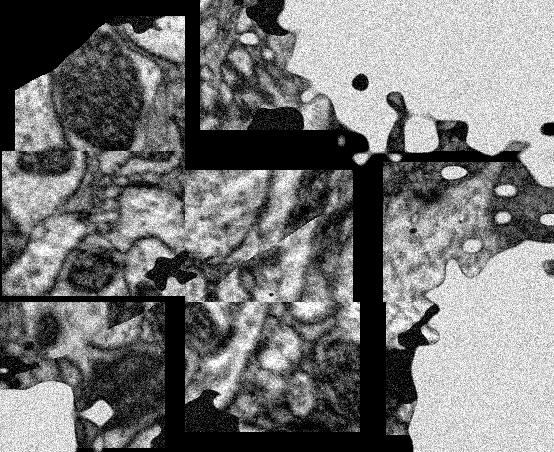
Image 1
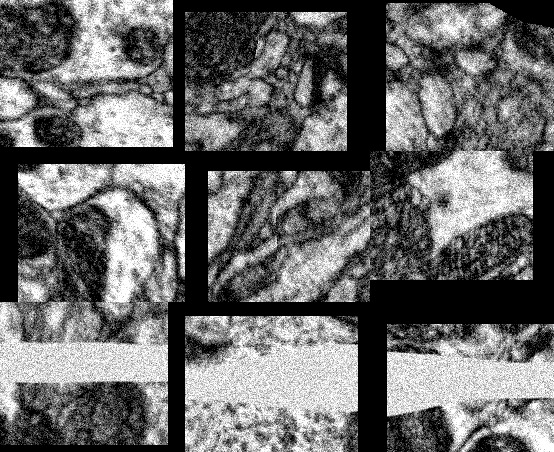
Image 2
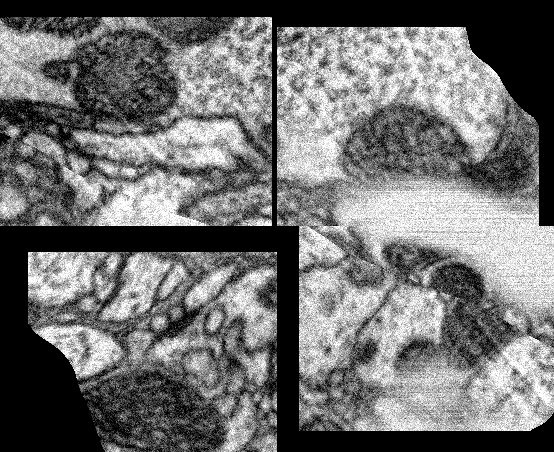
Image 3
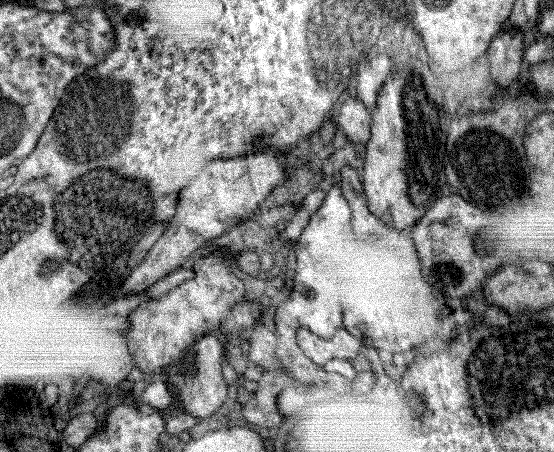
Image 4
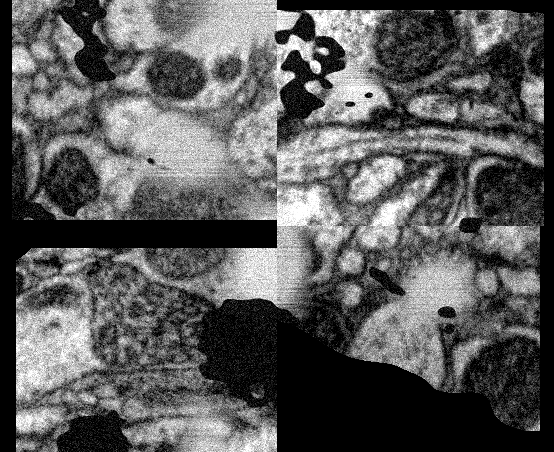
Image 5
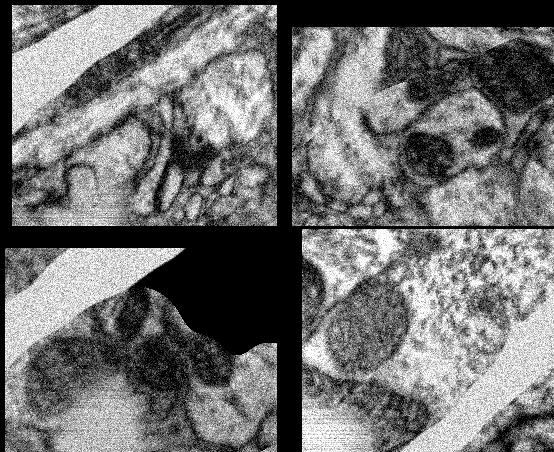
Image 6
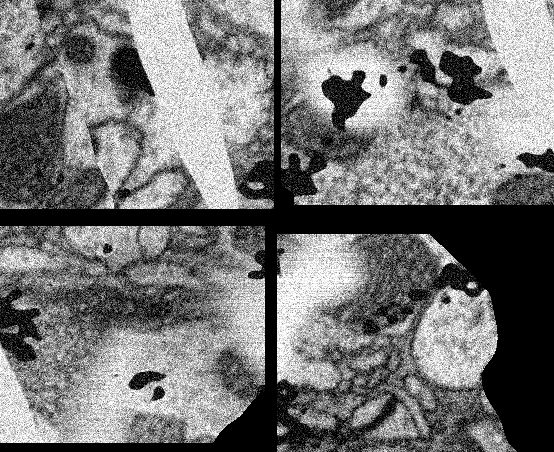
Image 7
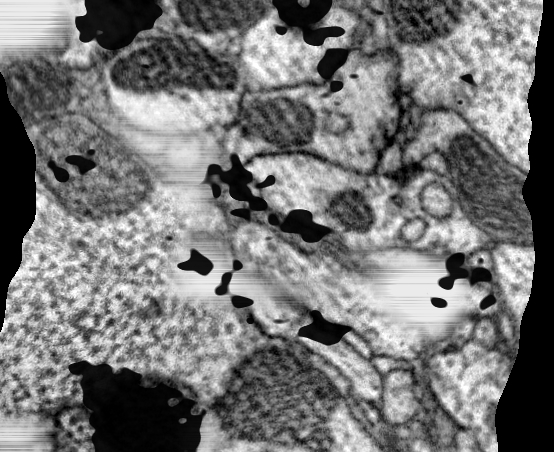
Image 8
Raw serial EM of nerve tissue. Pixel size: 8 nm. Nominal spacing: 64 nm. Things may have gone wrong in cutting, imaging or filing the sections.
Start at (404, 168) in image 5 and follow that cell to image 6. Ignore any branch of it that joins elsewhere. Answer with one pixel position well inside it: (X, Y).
(319, 41)

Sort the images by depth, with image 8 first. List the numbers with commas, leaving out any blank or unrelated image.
8, 3, 4, 2, 7, 6, 1, 5

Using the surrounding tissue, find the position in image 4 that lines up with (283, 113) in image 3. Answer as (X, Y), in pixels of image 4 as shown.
(245, 109)

